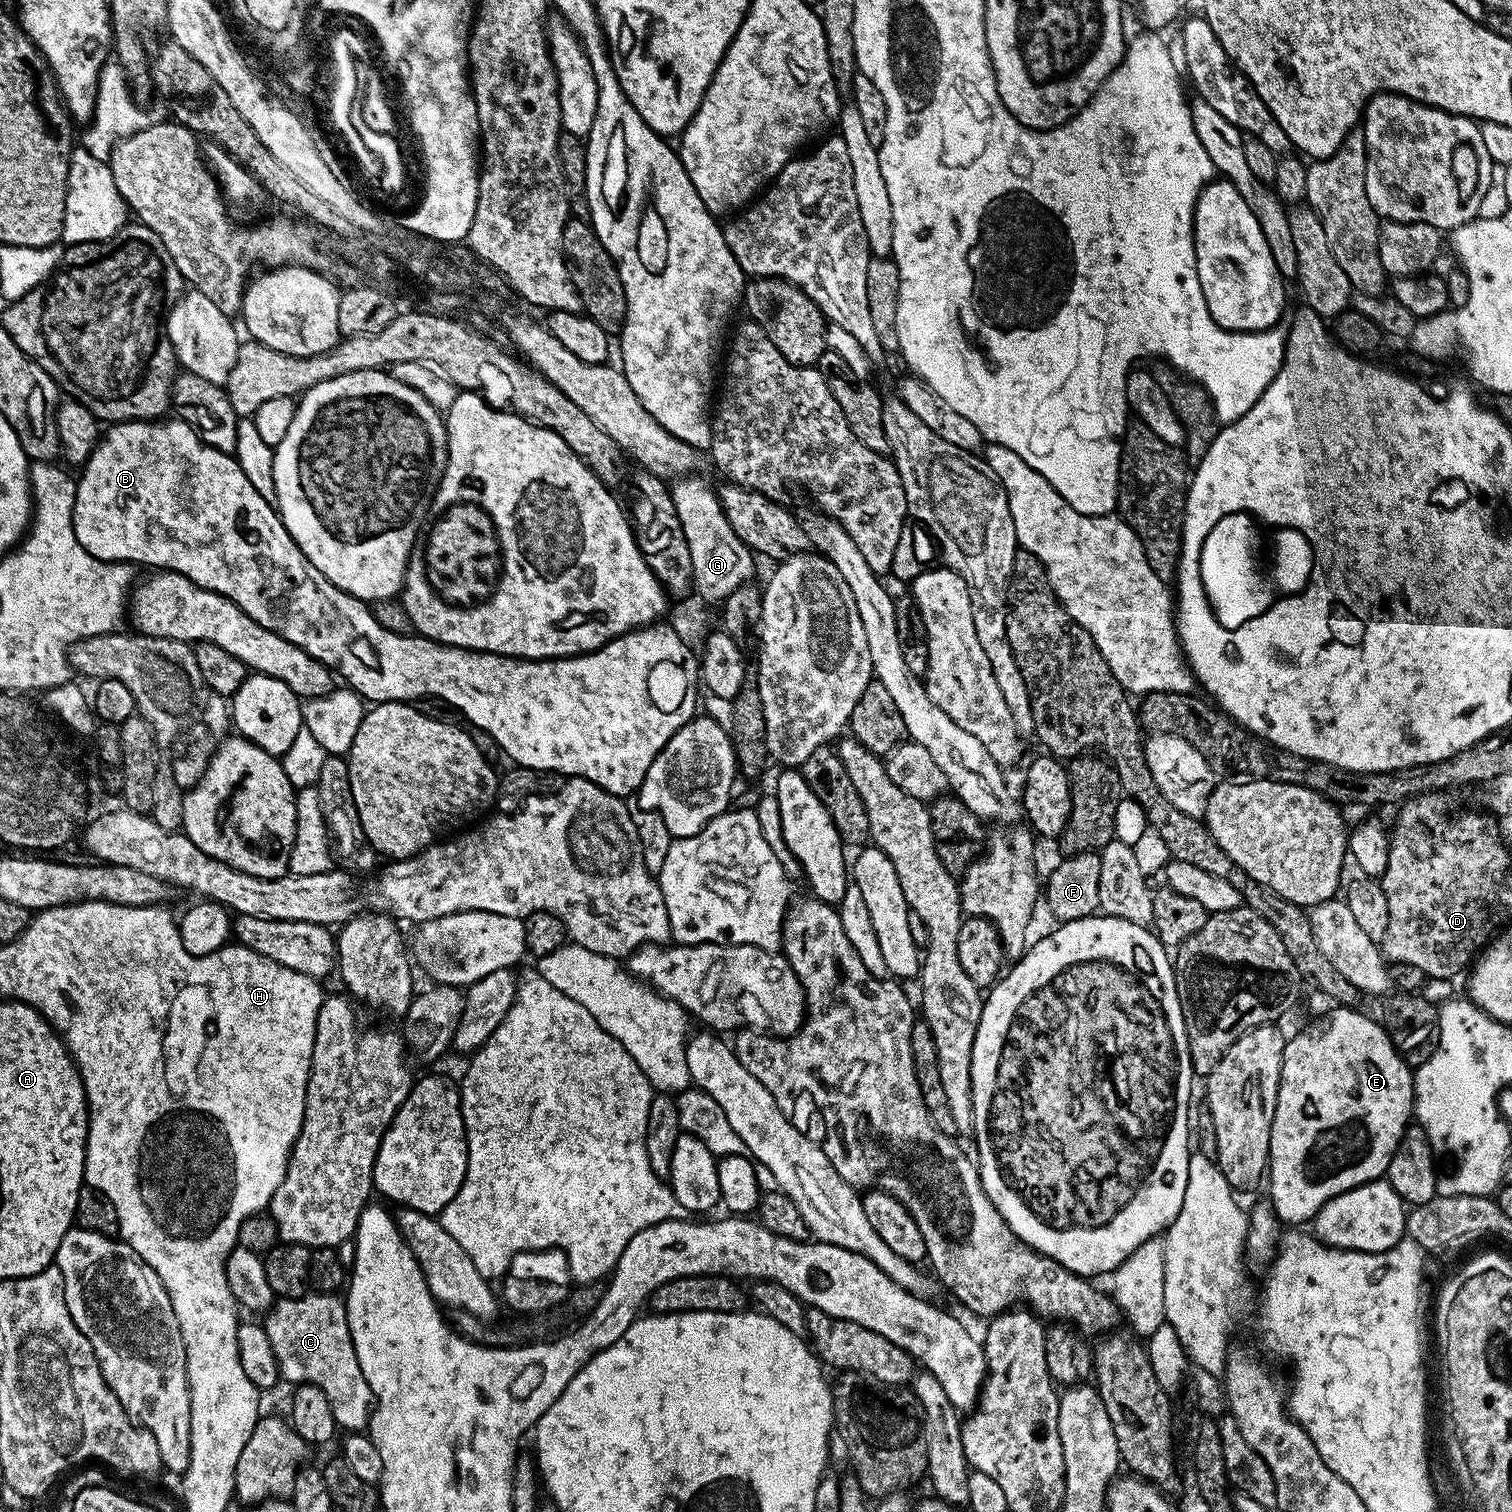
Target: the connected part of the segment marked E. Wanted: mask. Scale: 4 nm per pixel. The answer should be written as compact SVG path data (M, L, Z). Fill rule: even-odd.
M1352 1006L1333 1009L1306 1025L1297 1036L1289 1035L1284 1045L1266 1173L1270 1203L1284 1226L1315 1221L1320 1207L1338 1194L1381 1179L1414 1116L1414 1072L1400 1057L1383 1023L1375 1024Z

